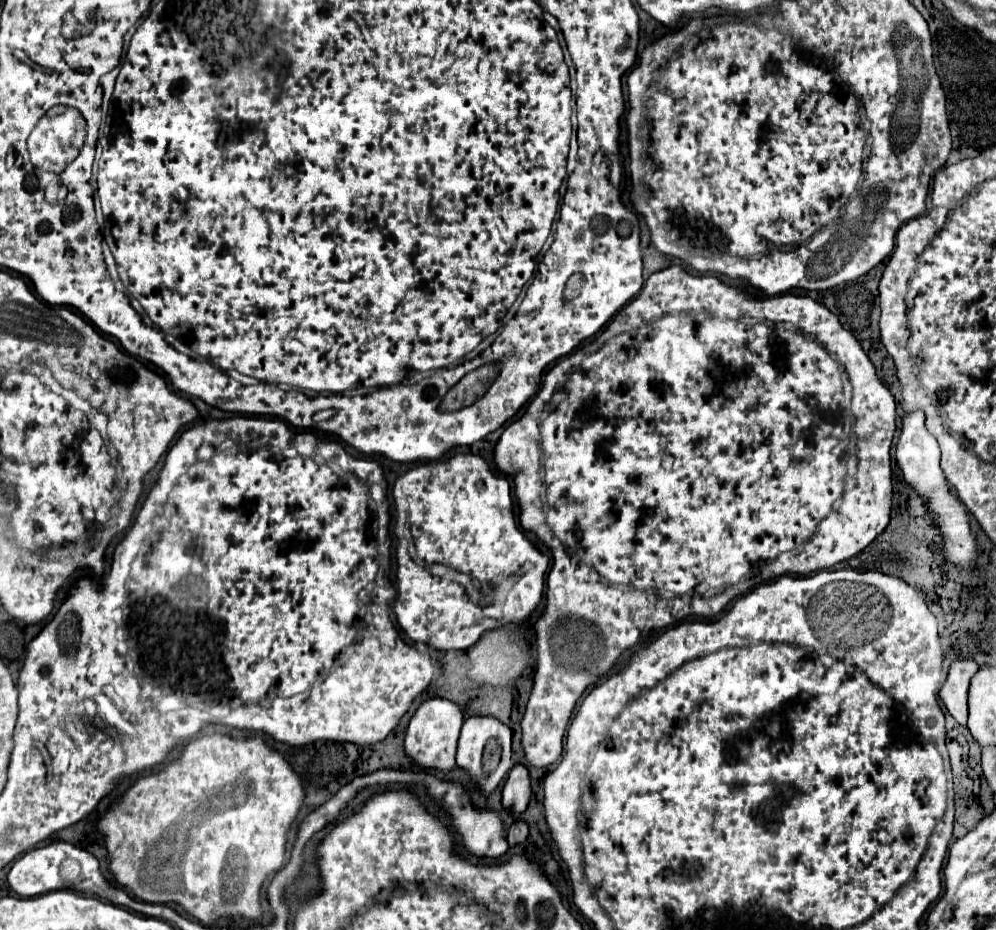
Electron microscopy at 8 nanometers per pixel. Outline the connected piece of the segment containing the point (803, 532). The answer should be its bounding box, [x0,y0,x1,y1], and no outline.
[495,265,895,767]

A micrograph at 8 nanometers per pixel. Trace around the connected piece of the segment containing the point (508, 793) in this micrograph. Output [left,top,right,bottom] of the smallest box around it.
[501,765,531,815]

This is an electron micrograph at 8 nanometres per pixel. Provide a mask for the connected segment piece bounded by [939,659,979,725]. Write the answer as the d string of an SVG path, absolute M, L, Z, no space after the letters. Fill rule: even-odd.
M971 659L955 661L947 675L945 685L939 691L947 711L955 717L959 725L967 723L967 691L969 691L969 683L973 675L977 673L977 669L979 665Z

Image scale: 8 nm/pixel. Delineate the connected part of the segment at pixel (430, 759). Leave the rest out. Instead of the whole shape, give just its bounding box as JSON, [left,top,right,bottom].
[405,697,463,771]

